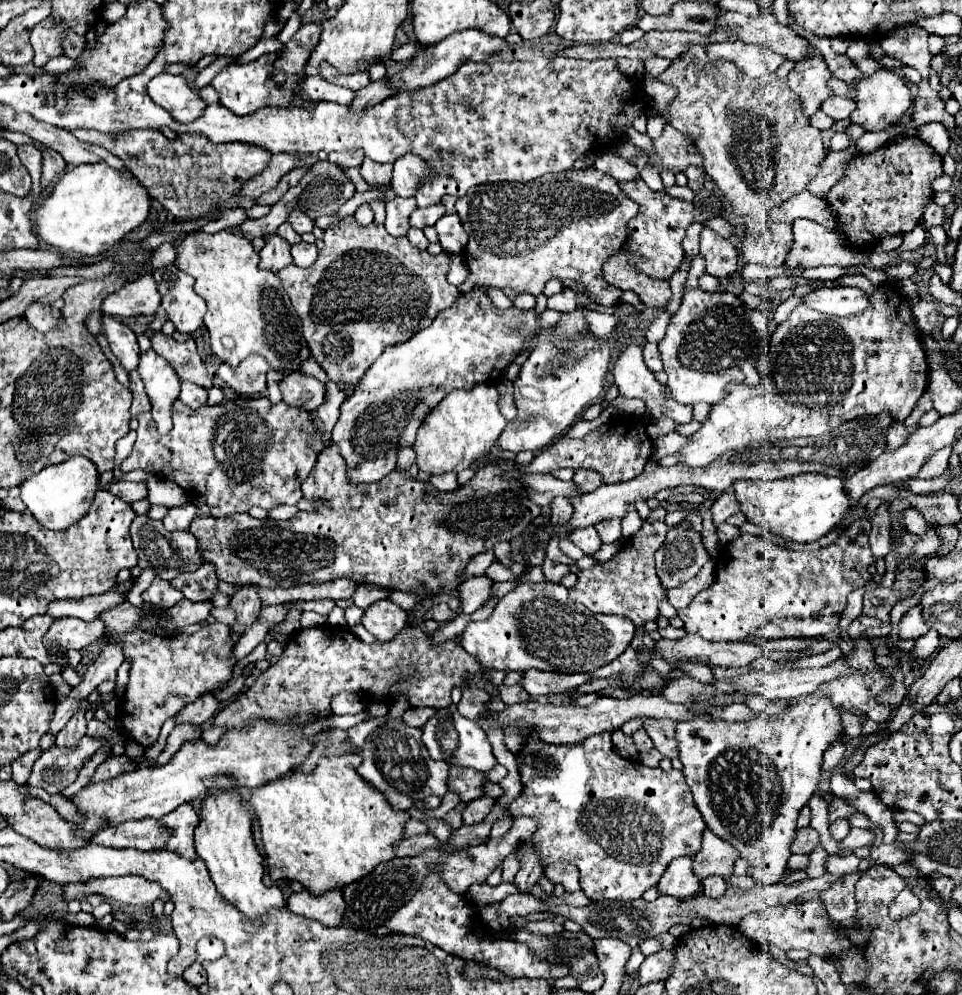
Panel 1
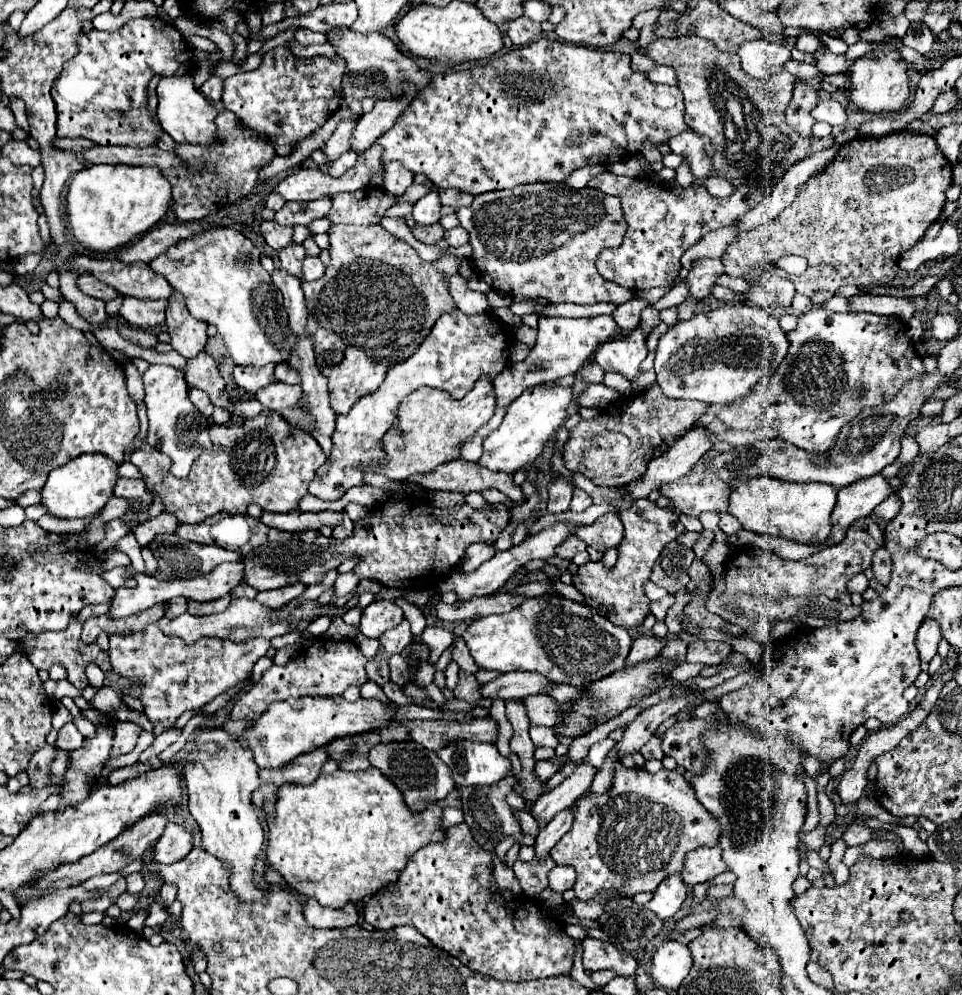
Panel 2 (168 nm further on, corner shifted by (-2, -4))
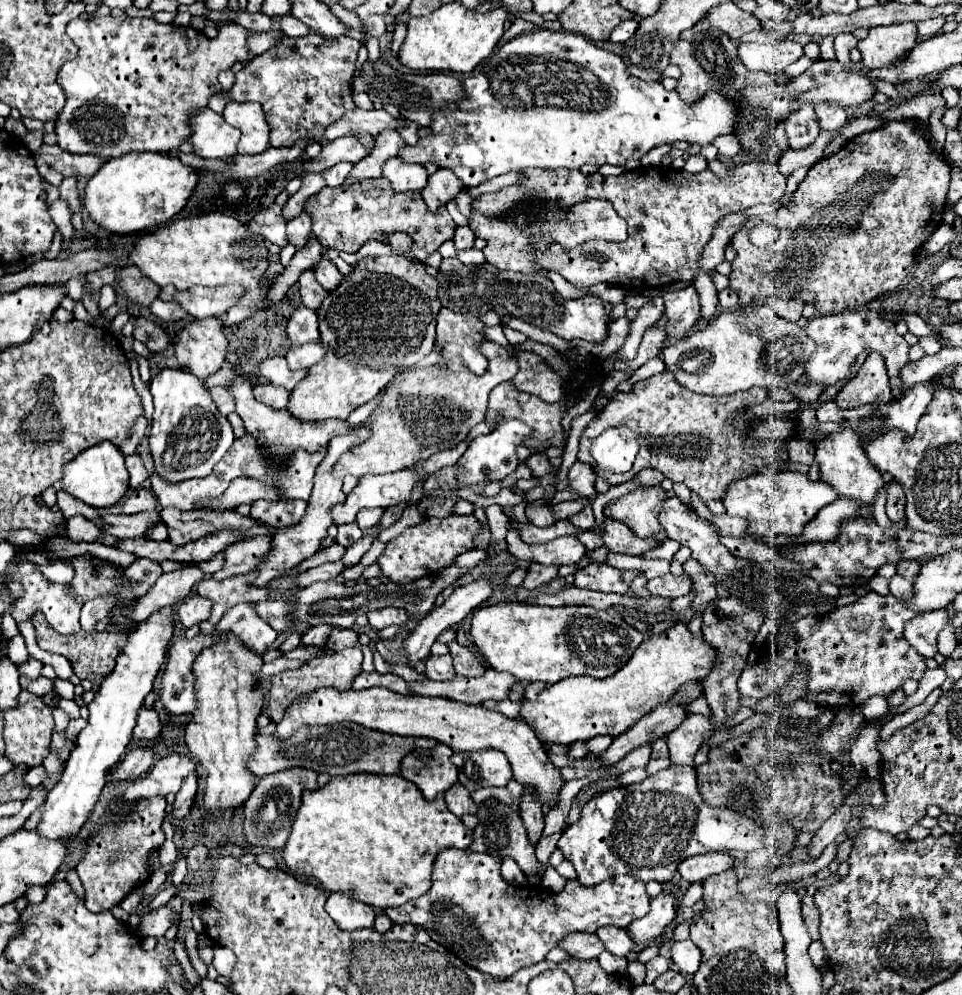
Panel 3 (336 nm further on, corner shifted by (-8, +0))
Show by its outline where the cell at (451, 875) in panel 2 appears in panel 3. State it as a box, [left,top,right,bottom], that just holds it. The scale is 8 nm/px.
[386,850,650,978]

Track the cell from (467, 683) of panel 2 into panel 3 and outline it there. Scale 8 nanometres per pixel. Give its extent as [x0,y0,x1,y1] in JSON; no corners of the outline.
[448,640,486,676]

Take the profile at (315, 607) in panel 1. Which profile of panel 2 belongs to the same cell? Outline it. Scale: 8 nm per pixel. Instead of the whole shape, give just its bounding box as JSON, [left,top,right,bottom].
[334,572,360,598]

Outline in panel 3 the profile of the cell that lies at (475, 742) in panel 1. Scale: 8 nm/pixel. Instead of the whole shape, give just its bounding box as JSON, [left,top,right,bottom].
[452,750,512,792]

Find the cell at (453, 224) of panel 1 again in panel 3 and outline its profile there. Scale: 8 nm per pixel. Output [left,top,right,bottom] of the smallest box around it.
[454,226,474,250]

